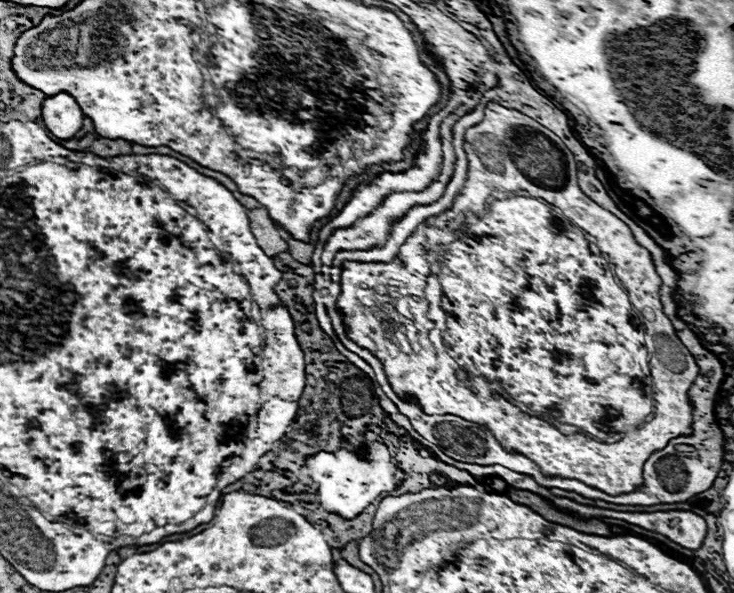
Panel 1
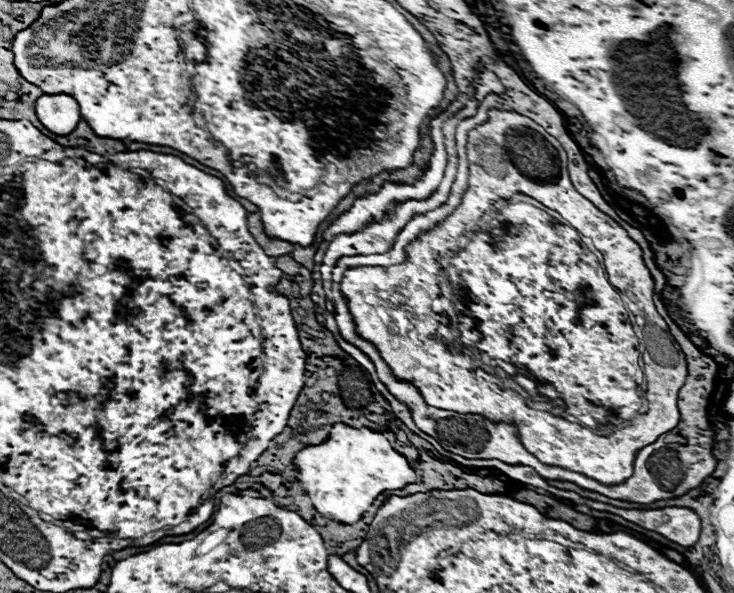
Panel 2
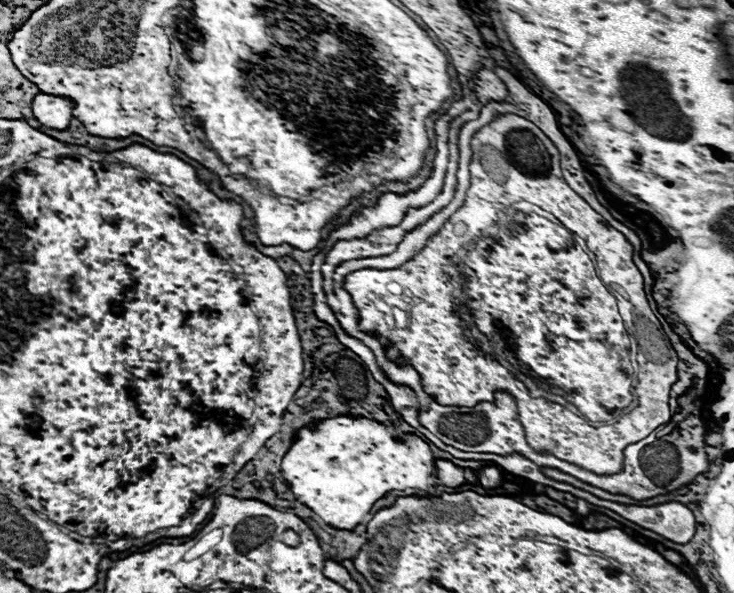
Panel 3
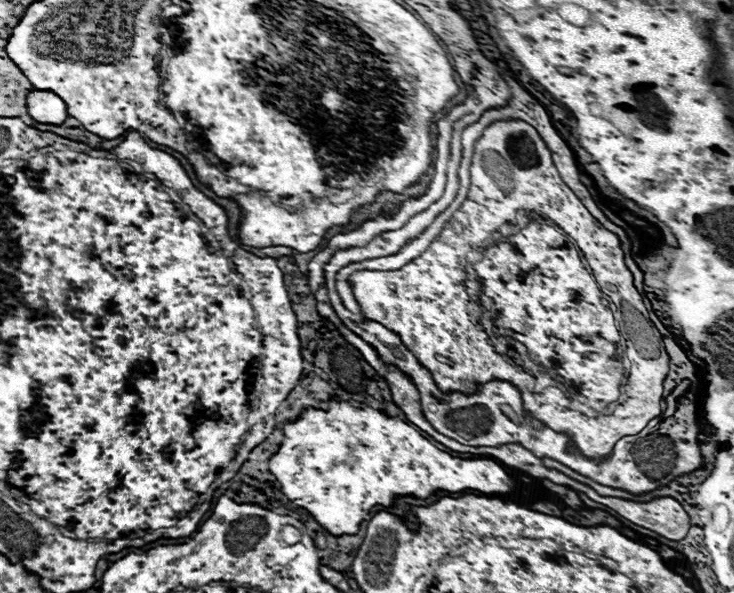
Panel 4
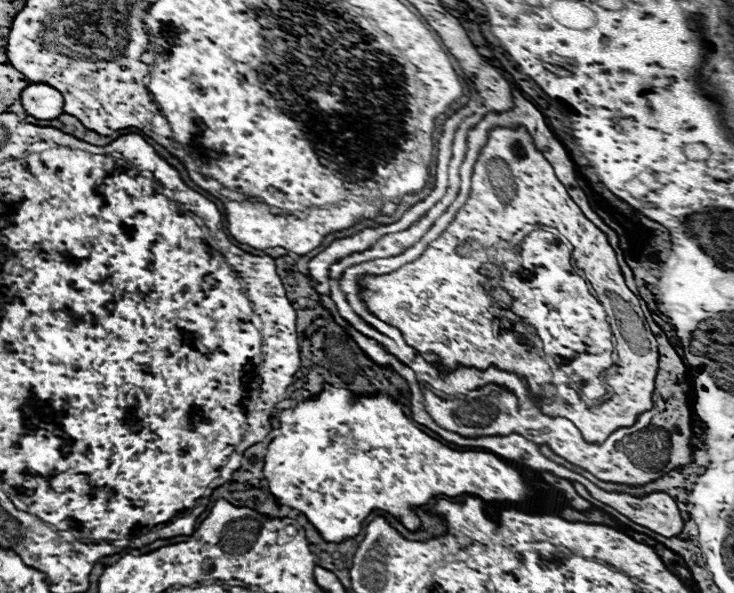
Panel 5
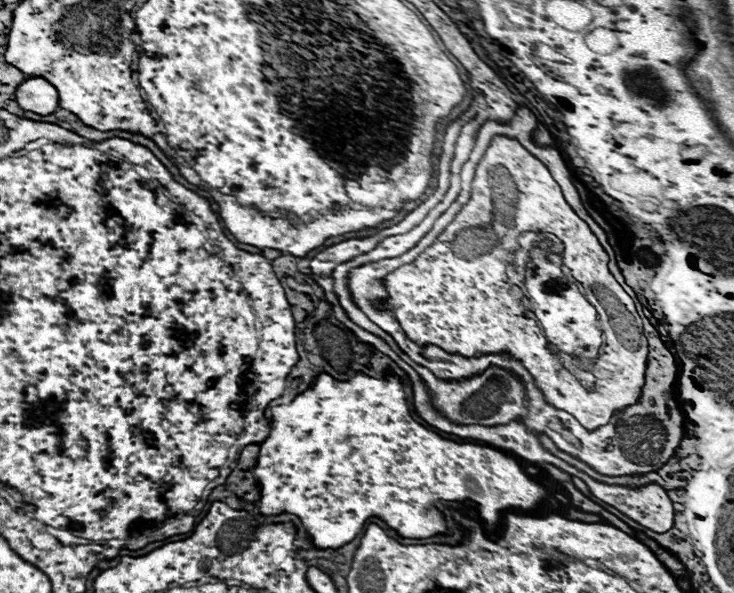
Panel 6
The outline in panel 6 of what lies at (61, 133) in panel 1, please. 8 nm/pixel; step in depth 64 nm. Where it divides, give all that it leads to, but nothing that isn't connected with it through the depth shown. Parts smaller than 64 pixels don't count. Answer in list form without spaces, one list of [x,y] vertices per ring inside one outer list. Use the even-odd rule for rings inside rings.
[[[28,76],[16,88],[16,102],[22,110],[52,114],[58,108],[58,90],[42,76]]]

